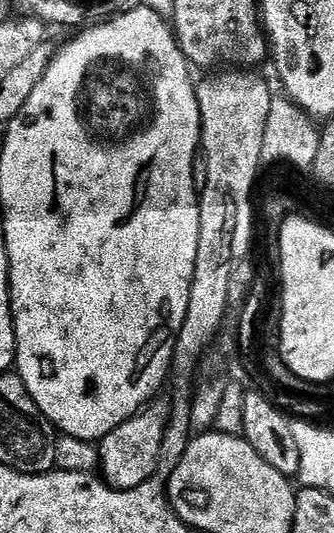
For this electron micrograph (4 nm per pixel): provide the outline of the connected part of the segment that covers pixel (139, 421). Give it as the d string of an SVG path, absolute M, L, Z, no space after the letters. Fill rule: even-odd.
M153 400L98 443L98 469L103 480L113 489L136 489L157 476L156 468L164 453L164 433L172 417L171 404L167 400L160 400Z

